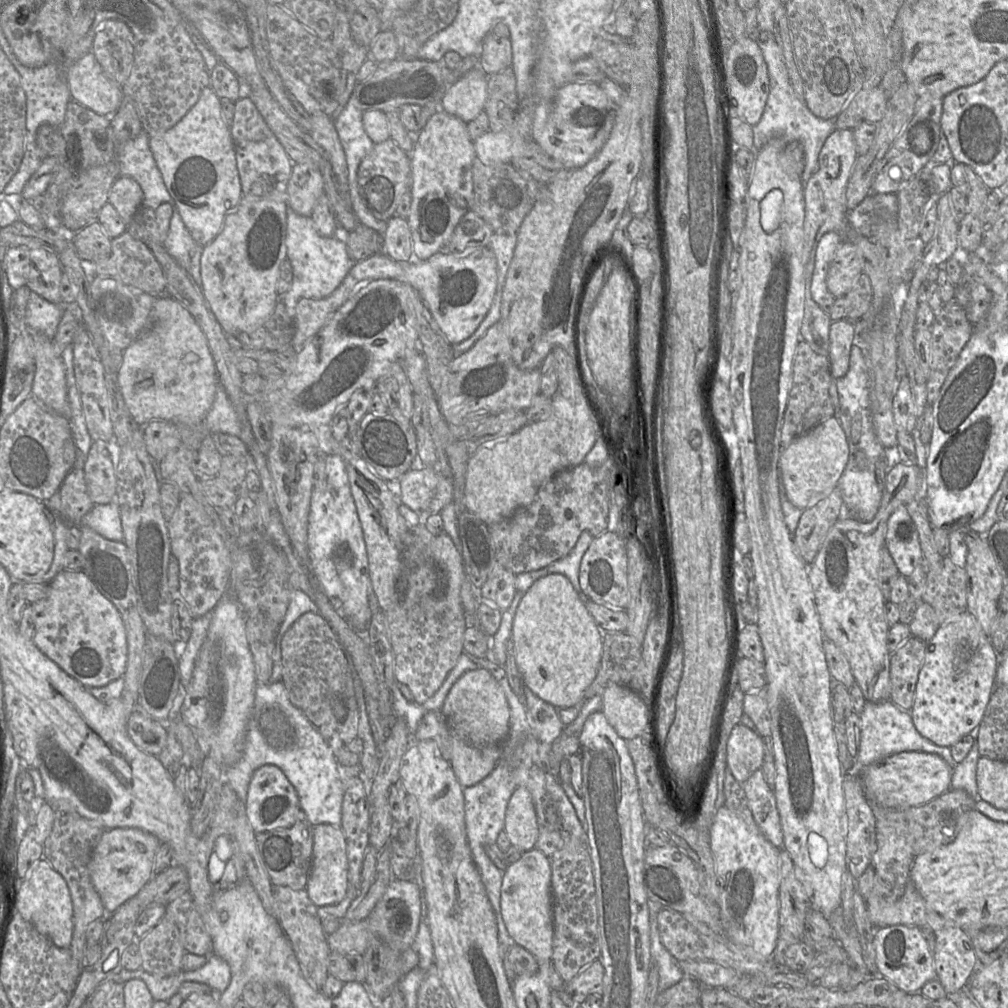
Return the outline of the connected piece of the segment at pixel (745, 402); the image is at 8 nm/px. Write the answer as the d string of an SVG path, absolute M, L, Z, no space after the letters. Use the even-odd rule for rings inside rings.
M772 139L762 149L756 152L756 159L753 169L753 176L748 188L747 214L738 246L739 246L739 267L741 284L736 293L735 315L733 323L733 344L731 350L730 380L727 384L732 411L733 429L737 436L738 448L740 453L740 464L742 470L743 490L744 490L744 513L750 534L750 557L754 566L754 578L758 594L758 622L759 634L765 654L765 671L767 677L766 693L771 714L771 741L775 758L776 779L774 793L780 813L781 825L784 835L784 848L789 852L796 868L797 878L802 883L809 899L811 909L816 909L826 917L841 906L842 877L847 870L846 862L846 837L848 831L848 821L845 811L845 796L843 783L846 776L842 768L838 746L834 735L834 717L831 704L831 692L833 679L829 672L827 660L823 648L824 633L821 626L819 614L816 608L813 588L810 583L808 567L802 559L794 542L793 534L788 529L780 501L778 466L781 452L780 446L781 428L784 413L787 405L789 391L792 385L792 367L795 350L800 337L800 327L804 315L805 288L804 288L804 268L805 268L805 235L804 235L804 184L801 180L804 159L800 145L797 142L787 142L784 139Z

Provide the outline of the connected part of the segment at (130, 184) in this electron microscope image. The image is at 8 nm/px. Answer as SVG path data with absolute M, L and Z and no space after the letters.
M120 176L110 189L108 201L122 220L129 224L142 206L143 191L133 178Z

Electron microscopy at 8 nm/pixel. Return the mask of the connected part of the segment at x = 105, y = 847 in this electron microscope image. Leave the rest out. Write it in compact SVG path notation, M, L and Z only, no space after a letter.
M137 828L107 829L98 840L89 862L89 873L107 914L135 896L154 876L153 863L161 842Z

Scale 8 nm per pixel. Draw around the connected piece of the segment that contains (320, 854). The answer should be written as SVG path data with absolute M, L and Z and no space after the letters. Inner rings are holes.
M329 824L314 826L313 832L312 866L306 891L317 907L334 905L345 898L350 885L346 837L342 828Z

